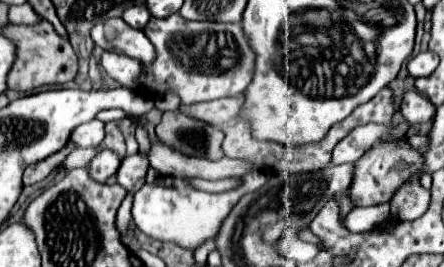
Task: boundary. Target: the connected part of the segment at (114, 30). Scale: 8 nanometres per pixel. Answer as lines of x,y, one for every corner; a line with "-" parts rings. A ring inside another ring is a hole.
107,19
91,29
91,39
105,51
115,51
133,57
141,63
151,63
155,47
143,31
129,27
123,19

